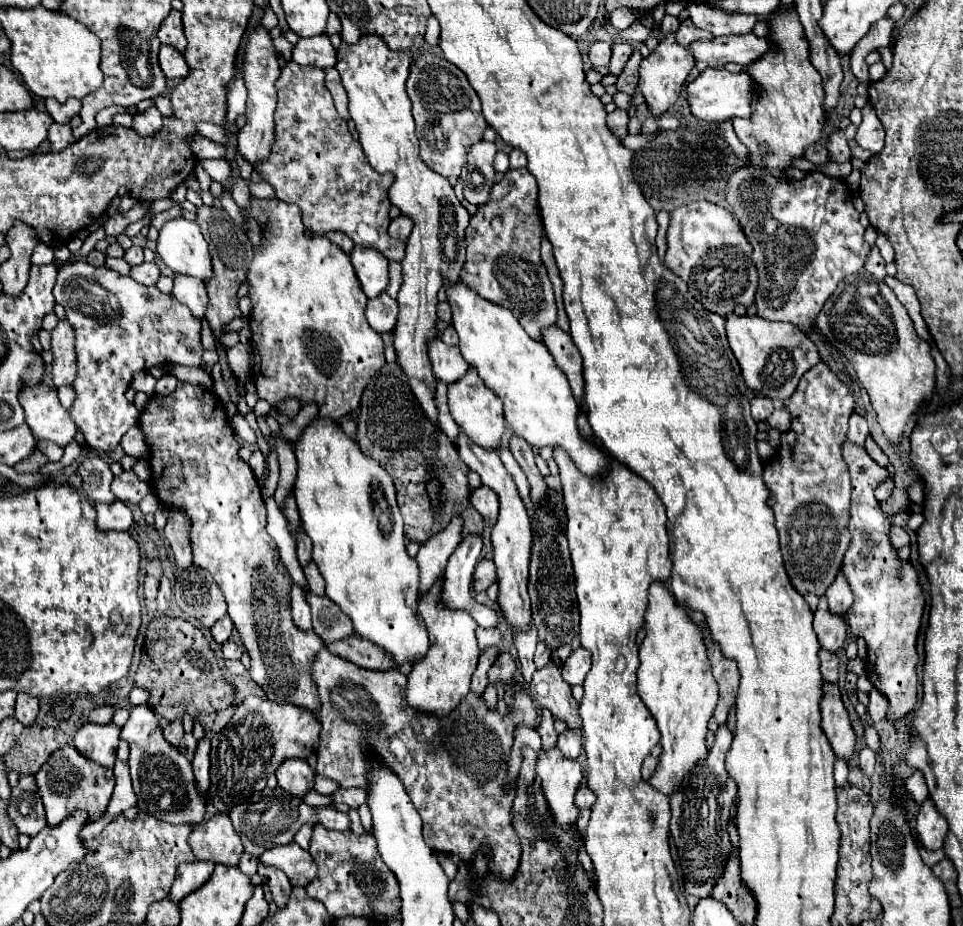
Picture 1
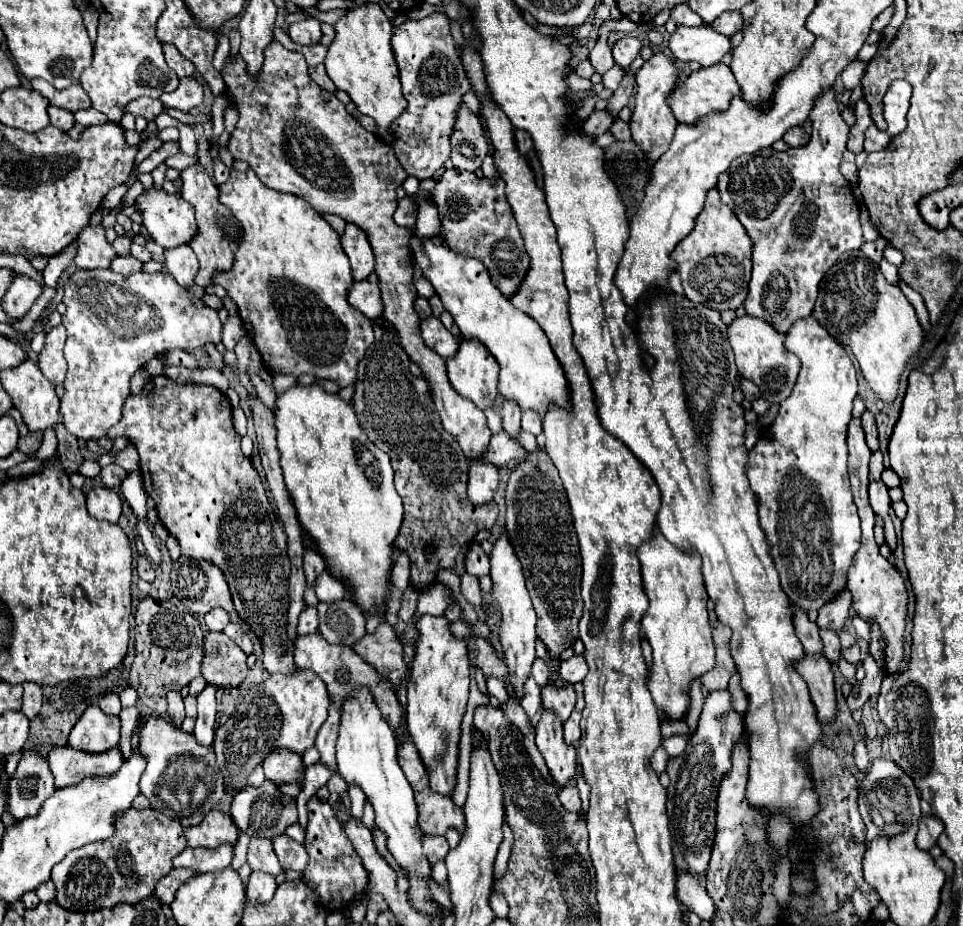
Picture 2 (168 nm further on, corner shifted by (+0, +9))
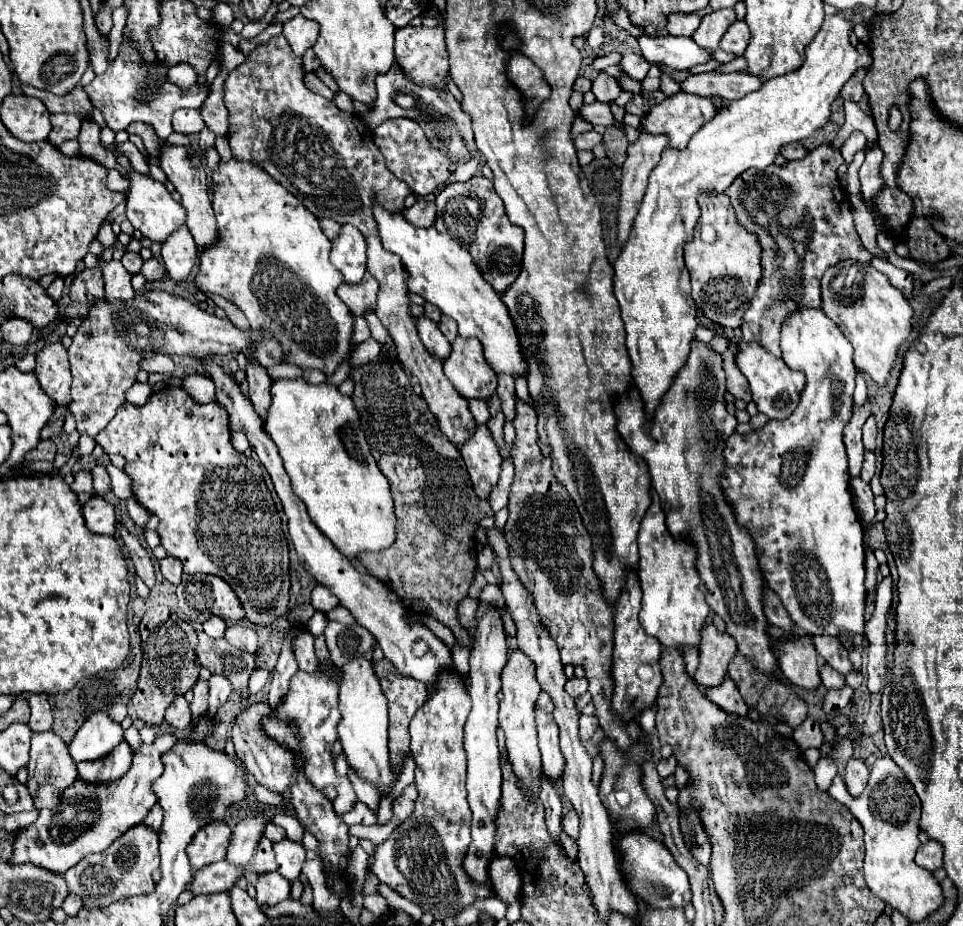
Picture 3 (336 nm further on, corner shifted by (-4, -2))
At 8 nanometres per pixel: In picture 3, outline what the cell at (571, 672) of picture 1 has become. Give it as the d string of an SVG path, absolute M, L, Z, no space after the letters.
M577 677L569 679L569 681L565 683L565 691L567 691L573 699L577 699L579 695L583 695L583 693L587 691L587 679L585 679L585 677L581 677L581 679L577 679Z

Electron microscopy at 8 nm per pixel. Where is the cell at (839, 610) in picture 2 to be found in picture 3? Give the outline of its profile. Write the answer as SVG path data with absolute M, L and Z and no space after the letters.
M813 637L813 643L815 643L817 653L821 653L825 663L831 665L835 671L839 671L843 675L851 671L847 649L839 643L839 639L835 639L835 637Z

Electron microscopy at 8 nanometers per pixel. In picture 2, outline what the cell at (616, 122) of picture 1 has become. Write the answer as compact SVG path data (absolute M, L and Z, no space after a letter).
M595 110L583 124L583 130L591 136L599 136L603 132L607 132L613 126L615 118L609 116L609 110Z

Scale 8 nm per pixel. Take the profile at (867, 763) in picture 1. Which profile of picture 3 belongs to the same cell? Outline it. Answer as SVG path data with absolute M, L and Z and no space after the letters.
M849 759L845 765L845 785L851 797L859 797L867 785L869 769L861 759Z

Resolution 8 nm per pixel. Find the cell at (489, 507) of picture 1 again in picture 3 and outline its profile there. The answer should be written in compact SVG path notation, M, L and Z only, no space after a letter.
M477 425L473 439L469 439L469 443L463 443L461 457L465 459L475 493L481 499L487 499L495 483L499 481L503 461L487 425Z

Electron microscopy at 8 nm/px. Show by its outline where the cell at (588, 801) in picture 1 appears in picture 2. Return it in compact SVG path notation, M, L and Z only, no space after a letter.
M569 784L569 786L561 788L559 800L569 812L581 812L581 796L579 796L579 790L577 790L575 784Z

